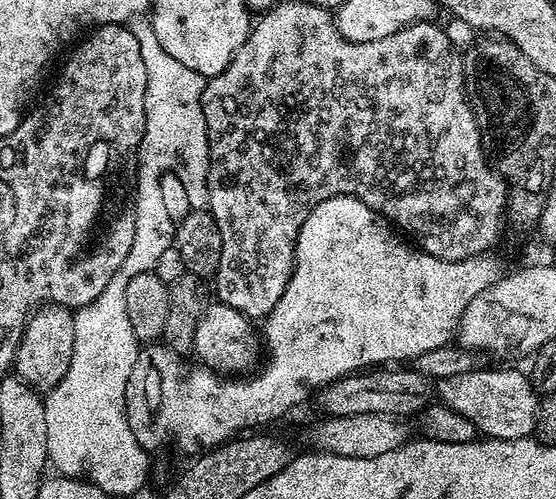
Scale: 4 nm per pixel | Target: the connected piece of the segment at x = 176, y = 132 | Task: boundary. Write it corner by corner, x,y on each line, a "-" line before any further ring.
143,18
130,21
131,32
141,42
141,59
145,62
147,75
147,93
145,94
145,134
139,147
139,171
135,178
133,195
135,198
135,233
133,246
129,254
125,254
125,262
121,262
121,270
113,274
109,286
93,298
84,308
74,309
73,322
73,362
69,362
69,370
65,370
65,378
57,382
57,386
46,393
45,406
45,438
47,439
47,455
54,471
60,476
79,478
79,468
87,468
87,452
119,452
119,436
127,436
129,422
123,424
127,417
125,410
125,386
129,382
129,374
133,370
133,362
137,362
141,351
141,341
133,334
133,326
129,322
129,314
125,314
125,286
129,286
129,278
137,278
137,274
153,272
157,261
165,250
173,247
175,242
176,223
166,216
161,202
161,186
159,180
167,172
174,172
183,180
186,193
192,209
203,210
207,203
207,167
211,159
207,153
207,127
203,113
203,85
205,78
197,74
197,70
189,70
173,54
165,54
165,46
157,42
157,34
153,34
153,26

